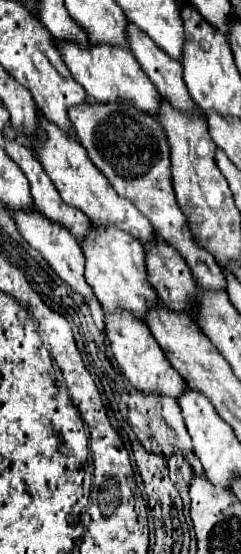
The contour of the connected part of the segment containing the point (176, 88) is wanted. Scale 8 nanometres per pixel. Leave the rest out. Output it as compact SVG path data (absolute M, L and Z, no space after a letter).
M134 23L126 25L126 39L132 55L138 59L144 73L156 85L158 93L182 111L194 109L196 105L190 101L190 93L186 93L180 61L170 59L166 53L162 53L162 49L158 49L158 45L150 41L150 37Z

